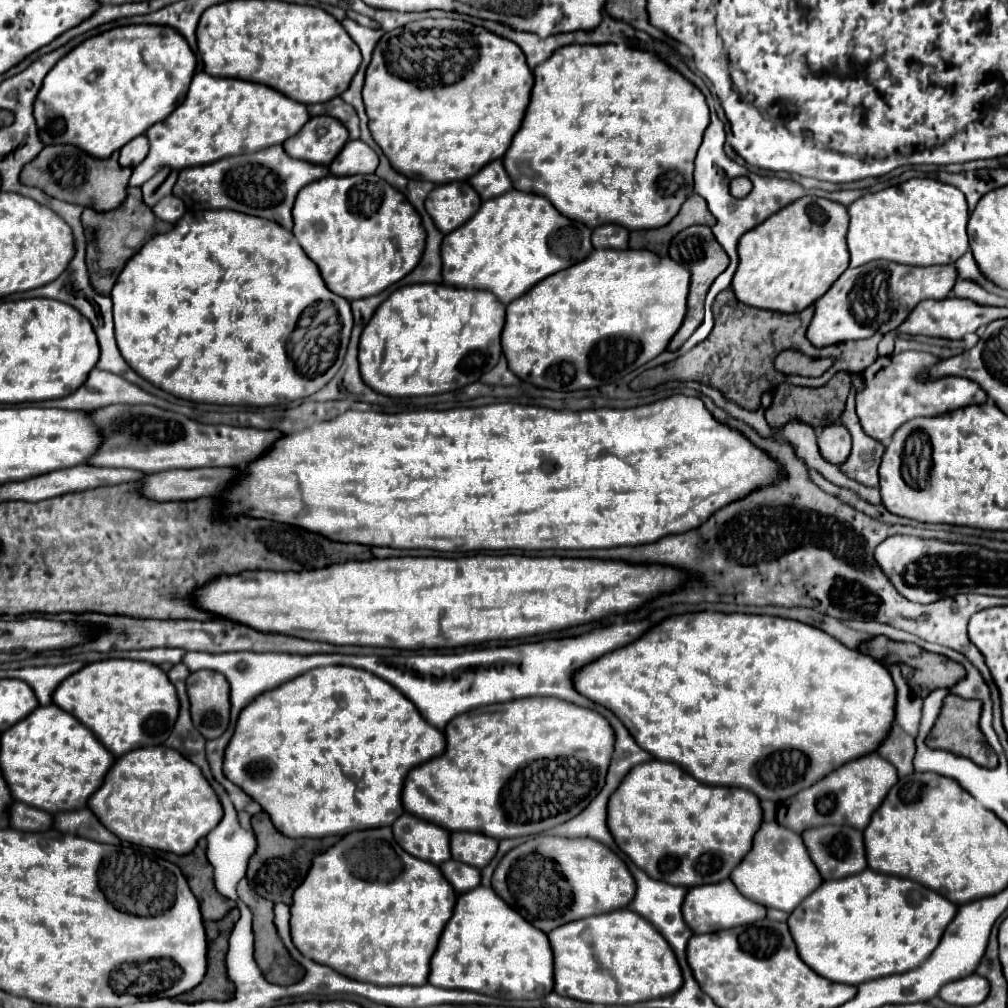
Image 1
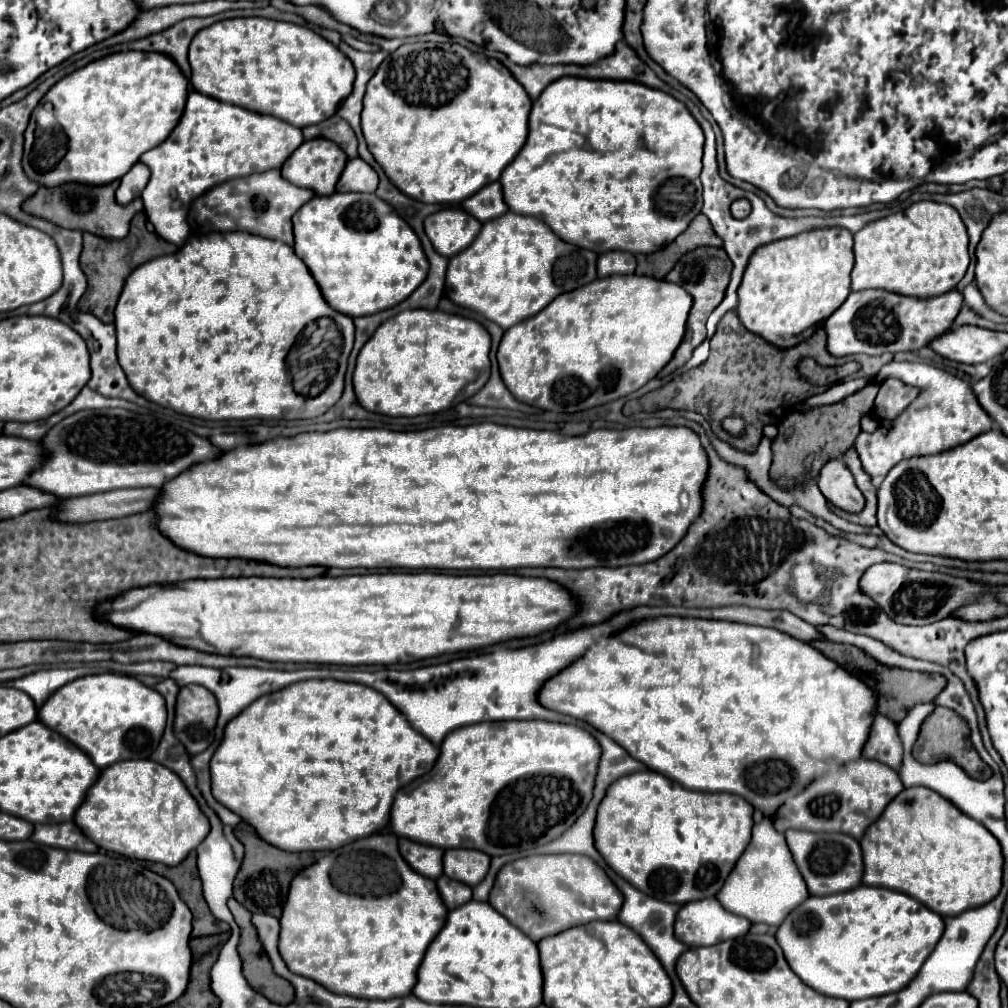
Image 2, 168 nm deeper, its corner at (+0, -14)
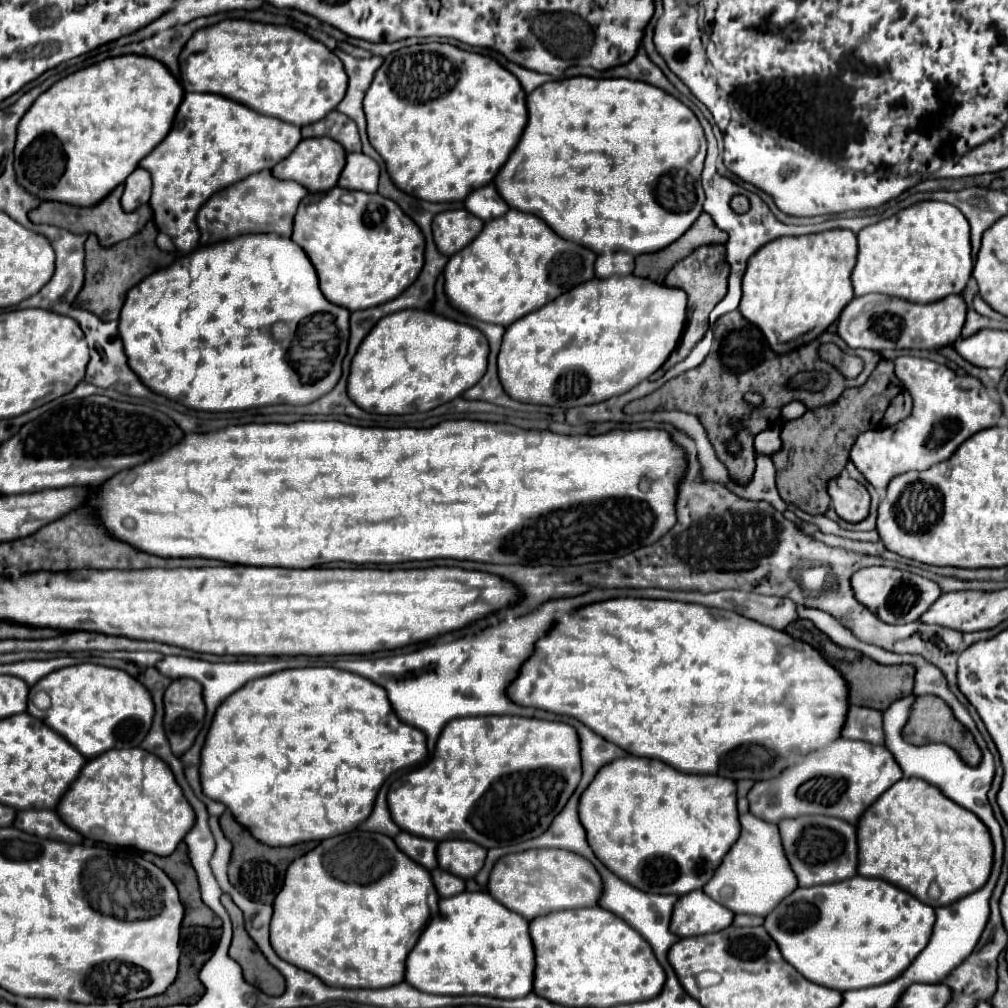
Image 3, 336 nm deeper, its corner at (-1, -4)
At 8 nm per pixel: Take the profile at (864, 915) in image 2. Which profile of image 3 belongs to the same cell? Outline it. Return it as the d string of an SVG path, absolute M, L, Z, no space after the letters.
M856 874L854 878L834 884L796 888L764 918L762 926L778 944L784 960L792 964L804 978L814 984L846 992L886 984L898 978L928 944L934 920L934 908L918 902L902 888L886 880Z

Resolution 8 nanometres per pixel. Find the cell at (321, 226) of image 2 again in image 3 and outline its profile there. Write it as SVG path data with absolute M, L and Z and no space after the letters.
M338 186L328 192L308 194L298 206L292 240L306 252L308 260L312 262L326 300L350 312L374 308L398 298L398 294L402 294L402 290L406 290L406 286L410 286L414 278L418 278L424 266L422 232L418 230L414 220L410 220L402 212L402 208L398 208L396 202L382 198L380 194L350 192Z

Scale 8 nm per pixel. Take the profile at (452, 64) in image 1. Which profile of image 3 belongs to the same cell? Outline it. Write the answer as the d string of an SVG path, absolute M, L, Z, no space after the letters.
M440 42L404 46L386 56L366 92L364 112L370 144L382 156L394 186L426 202L462 202L472 190L492 182L518 144L528 120L526 92L514 74L490 56Z

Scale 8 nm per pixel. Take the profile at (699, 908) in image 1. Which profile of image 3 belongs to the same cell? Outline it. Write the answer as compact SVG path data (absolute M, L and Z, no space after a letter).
M694 890L690 894L680 896L674 904L670 932L686 938L686 936L700 936L708 932L718 932L730 926L734 914L706 896L702 890Z

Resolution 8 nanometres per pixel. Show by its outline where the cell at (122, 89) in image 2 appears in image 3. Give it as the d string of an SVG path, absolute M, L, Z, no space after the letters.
M116 56L58 80L18 124L16 180L40 202L94 206L166 138L184 98L180 82L152 58Z

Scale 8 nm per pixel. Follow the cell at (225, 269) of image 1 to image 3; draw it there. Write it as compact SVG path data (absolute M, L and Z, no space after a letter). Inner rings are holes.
M248 234L248 236L238 236L226 242L220 242L216 246L206 246L198 248L192 254L184 256L178 260L174 266L158 270L150 274L146 280L136 284L124 300L120 320L118 320L118 332L124 344L124 354L128 358L128 364L132 366L132 372L140 378L140 382L150 388L156 394L162 394L170 400L176 400L188 408L194 410L206 410L206 412L228 412L228 410L248 410L256 406L268 406L268 404L294 404L302 406L308 402L318 400L326 392L330 392L340 374L342 374L342 358L346 354L348 346L348 318L350 312L334 306L332 302L326 302L318 288L318 278L314 274L314 266L306 258L306 254L294 244L290 238L278 238L276 234ZM276 322L284 322L290 328L290 334L284 340L276 340L272 336L272 326Z

